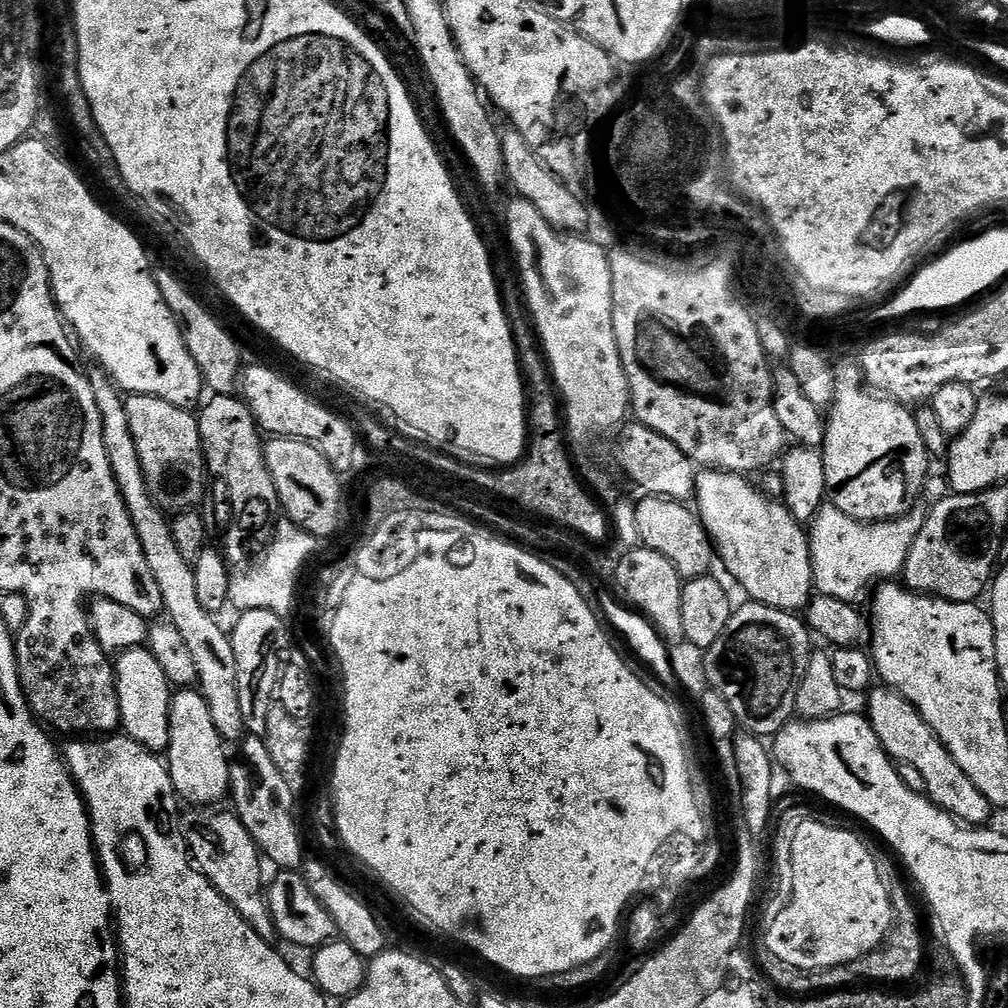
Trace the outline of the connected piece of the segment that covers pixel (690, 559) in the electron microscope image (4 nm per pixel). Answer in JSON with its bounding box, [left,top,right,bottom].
[635,495,714,581]

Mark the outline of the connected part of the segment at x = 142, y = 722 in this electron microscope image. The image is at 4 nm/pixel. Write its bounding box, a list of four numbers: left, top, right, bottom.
[114,646,174,753]

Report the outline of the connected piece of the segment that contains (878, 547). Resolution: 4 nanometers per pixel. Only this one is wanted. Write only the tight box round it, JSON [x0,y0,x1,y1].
[807,503,925,605]

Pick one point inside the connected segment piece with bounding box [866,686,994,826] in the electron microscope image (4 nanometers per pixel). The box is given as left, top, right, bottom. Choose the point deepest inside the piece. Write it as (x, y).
(903, 732)

